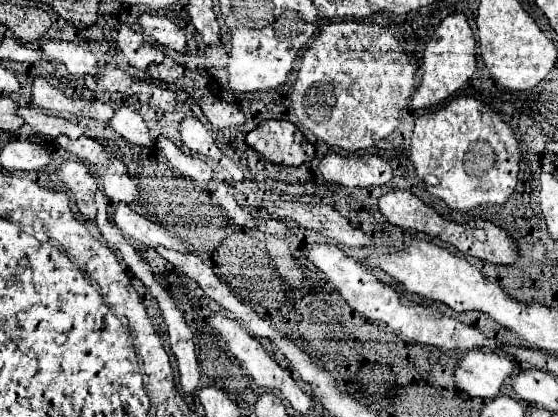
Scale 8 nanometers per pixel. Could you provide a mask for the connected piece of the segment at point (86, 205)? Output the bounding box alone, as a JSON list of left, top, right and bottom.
[57,161,99,219]

